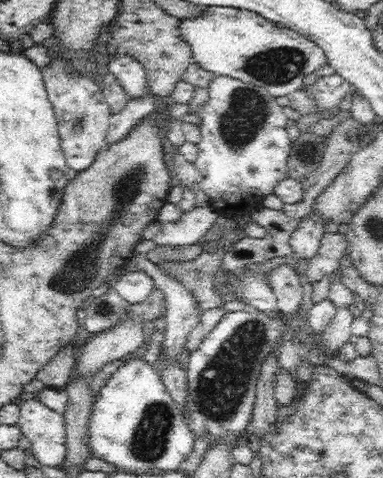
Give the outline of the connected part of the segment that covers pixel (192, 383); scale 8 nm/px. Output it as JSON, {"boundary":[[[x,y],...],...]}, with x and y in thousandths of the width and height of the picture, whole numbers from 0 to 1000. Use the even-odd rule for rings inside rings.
{"boundary":[[[640,646],[640,651],[595,653],[491,747],[488,770],[488,889],[509,908],[509,916],[527,916],[543,908],[551,925],[590,925],[606,912],[621,916],[642,904],[658,874],[668,814],[681,766],[692,749],[726,724],[736,711],[734,682],[739,665],[713,653],[676,651],[674,646]]]}

